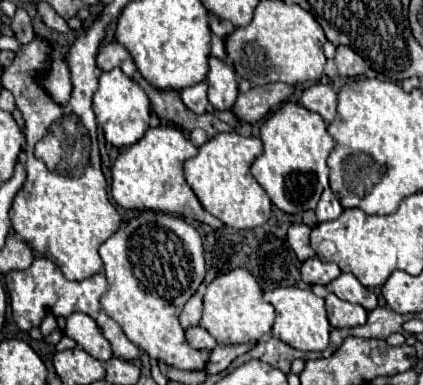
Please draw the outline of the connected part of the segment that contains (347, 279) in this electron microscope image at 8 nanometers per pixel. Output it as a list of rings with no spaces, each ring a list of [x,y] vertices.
[[[342,273],[342,275],[336,277],[334,281],[330,281],[330,283],[326,285],[326,289],[328,289],[330,293],[338,295],[338,297],[344,299],[344,301],[362,305],[366,311],[372,311],[372,309],[376,307],[376,303],[378,303],[376,295],[374,295],[370,289],[366,289],[352,273]]]

